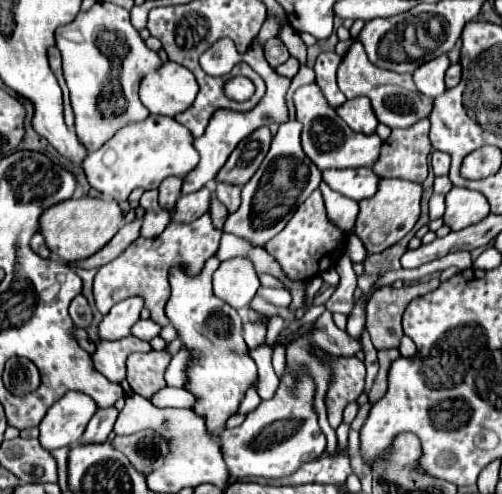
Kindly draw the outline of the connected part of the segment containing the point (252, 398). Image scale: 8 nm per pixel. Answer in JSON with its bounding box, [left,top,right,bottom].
[238,387,262,415]

